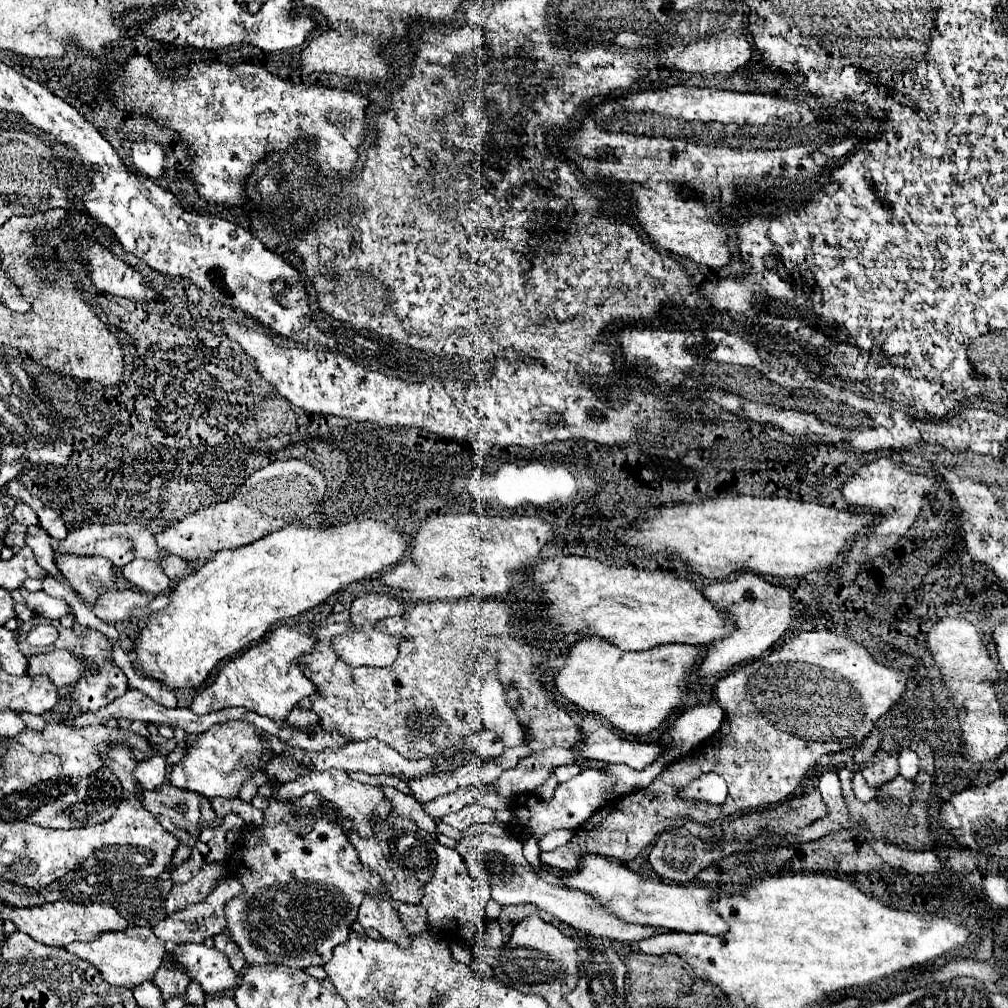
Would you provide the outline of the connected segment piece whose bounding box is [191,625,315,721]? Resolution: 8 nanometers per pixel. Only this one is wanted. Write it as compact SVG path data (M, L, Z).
M283 625L275 629L265 641L231 659L219 671L217 679L195 695L191 711L195 715L207 715L211 711L219 711L221 707L245 707L275 721L285 721L285 717L297 707L303 697L315 693L315 685L303 675L297 661L299 655L309 653L315 647L315 639L309 633L311 629L305 631L297 625Z

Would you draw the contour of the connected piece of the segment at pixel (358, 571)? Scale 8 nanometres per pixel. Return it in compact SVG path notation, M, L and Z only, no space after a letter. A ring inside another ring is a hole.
M365 519L329 529L287 525L245 547L219 551L201 569L177 583L177 587L169 593L169 605L165 609L149 615L147 625L133 647L137 655L133 667L137 675L155 679L169 689L195 689L207 679L209 671L221 659L259 643L273 623L305 613L349 583L361 581L367 575L373 577L379 571L395 565L403 557L405 549L407 537L401 535L401 531L385 523Z

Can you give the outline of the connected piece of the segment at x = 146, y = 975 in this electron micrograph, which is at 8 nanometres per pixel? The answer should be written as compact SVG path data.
M127 927L123 931L107 931L99 935L95 941L81 943L75 941L71 945L65 945L65 949L79 959L95 965L95 969L101 973L101 977L109 985L123 985L123 987L135 987L143 981L151 981L159 965L165 957L165 945L153 935L151 927Z

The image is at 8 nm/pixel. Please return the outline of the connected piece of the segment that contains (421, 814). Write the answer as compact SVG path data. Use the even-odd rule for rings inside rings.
M379 785L379 789L383 791L385 799L391 803L393 807L393 813L397 813L399 817L405 817L405 819L411 819L419 825L419 829L423 831L429 831L429 833L435 833L437 831L437 825L435 825L435 819L429 817L423 807L411 797L411 795L405 795L389 785Z

